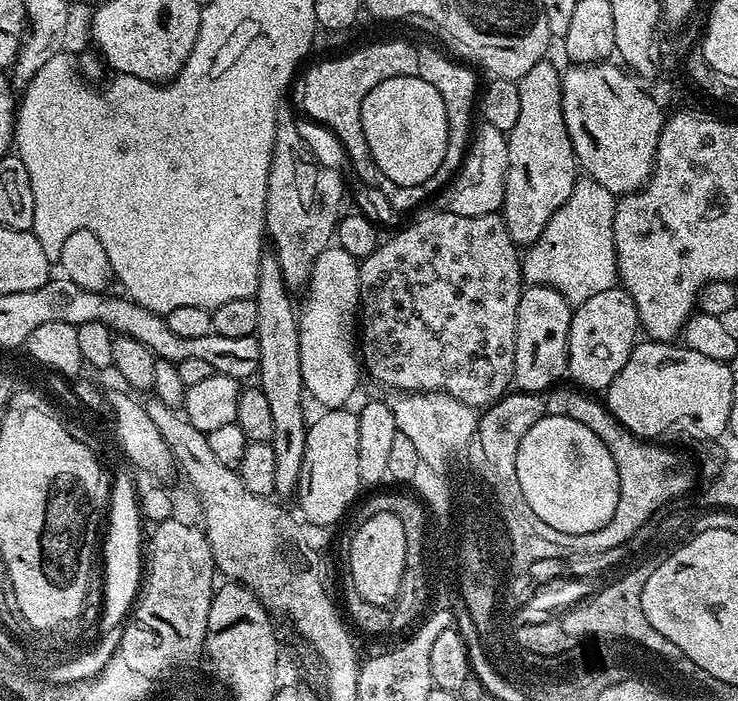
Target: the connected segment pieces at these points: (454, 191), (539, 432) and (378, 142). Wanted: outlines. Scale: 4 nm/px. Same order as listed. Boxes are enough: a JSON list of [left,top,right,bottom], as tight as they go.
[[439,123,508,214],[516,414,618,534],[361,75,446,186]]

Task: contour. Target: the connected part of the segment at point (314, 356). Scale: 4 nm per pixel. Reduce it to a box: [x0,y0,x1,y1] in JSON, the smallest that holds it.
[298,246,362,409]

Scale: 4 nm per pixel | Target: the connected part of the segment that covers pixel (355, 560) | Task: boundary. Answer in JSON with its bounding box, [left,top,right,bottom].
[346,512,406,600]

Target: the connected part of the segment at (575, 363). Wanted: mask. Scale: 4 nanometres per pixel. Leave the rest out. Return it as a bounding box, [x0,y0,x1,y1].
[567,286,640,390]

